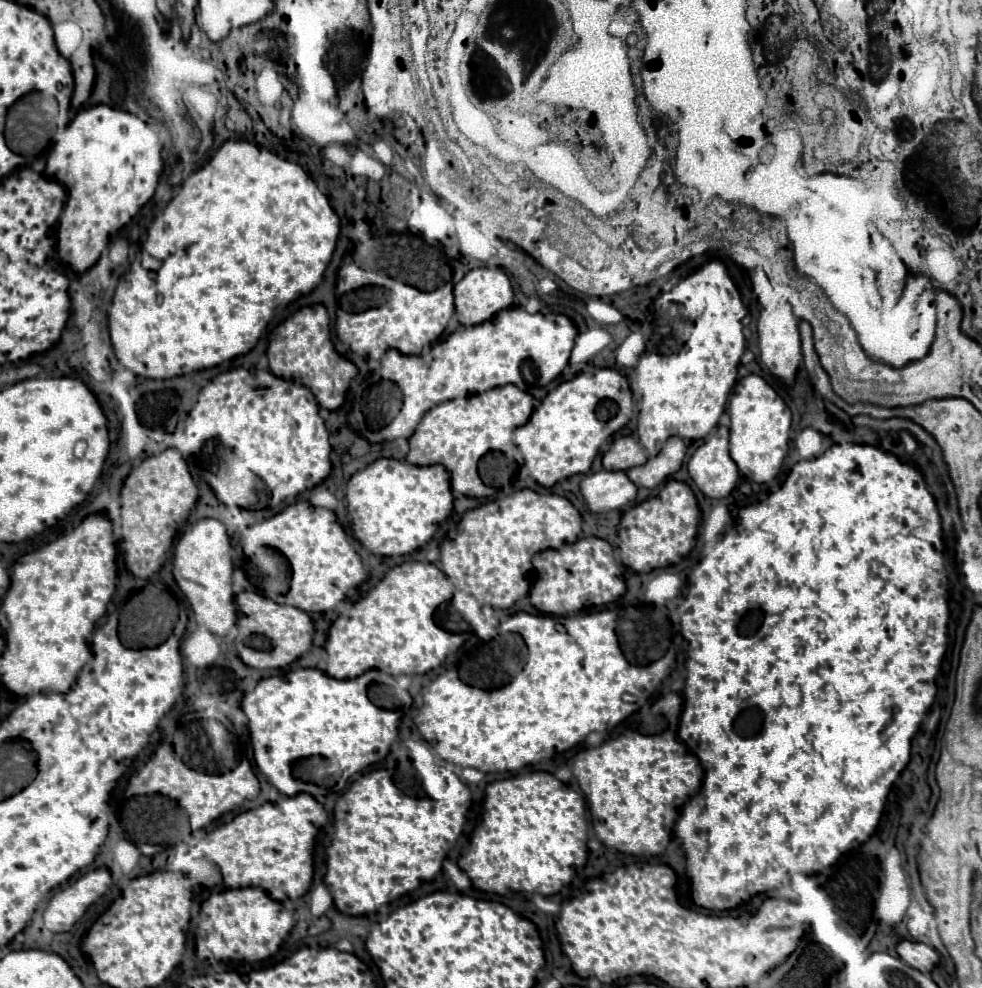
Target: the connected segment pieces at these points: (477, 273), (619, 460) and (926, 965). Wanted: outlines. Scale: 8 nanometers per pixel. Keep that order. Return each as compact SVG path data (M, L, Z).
M474 268L456 286L456 316L462 326L476 326L512 306L512 286L502 270Z
M622 436L604 454L602 464L604 464L604 470L622 470L622 472L626 472L634 466L644 464L646 460L648 458L646 458L642 446L638 444L638 440L632 438L632 436Z
M900 938L898 944L896 944L896 952L898 956L910 964L912 968L920 970L920 972L930 972L938 966L940 962L940 956L934 948L922 944L922 942L912 942L912 940L906 940L906 938Z

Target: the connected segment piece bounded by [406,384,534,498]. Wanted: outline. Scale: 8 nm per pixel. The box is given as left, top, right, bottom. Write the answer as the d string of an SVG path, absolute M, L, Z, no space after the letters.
M512 384L492 388L492 390L476 394L476 396L454 398L454 400L442 402L424 414L416 432L408 440L410 452L406 456L406 462L416 464L416 466L442 464L450 474L450 484L452 484L454 492L474 496L474 498L492 496L494 488L504 488L504 486L512 484L512 480L498 478L498 456L492 460L482 458L482 456L490 450L500 450L504 454L520 456L518 448L512 444L512 434L518 426L528 422L532 408L534 408L532 396L518 390Z

